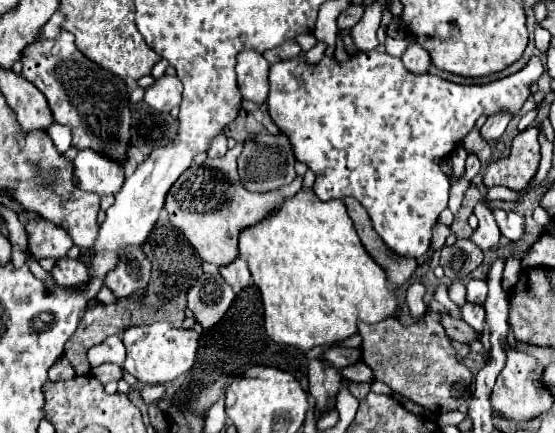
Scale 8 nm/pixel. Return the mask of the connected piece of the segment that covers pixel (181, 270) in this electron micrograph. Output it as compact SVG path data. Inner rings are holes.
M161 218L155 224L153 232L149 234L149 238L143 244L143 250L145 250L145 256L149 258L149 262L153 264L145 298L141 302L121 298L115 304L89 304L79 322L77 332L65 344L63 356L71 362L71 366L75 368L77 374L89 374L91 366L87 362L87 350L95 344L101 344L111 334L121 334L129 326L153 324L157 320L167 320L173 326L181 326L181 322L185 318L185 308L187 308L185 294L195 284L195 280L203 274L203 270L201 270L203 260L197 256L197 252L193 252L191 244L183 236L177 236L177 232L173 230L173 226L169 224L167 218Z

